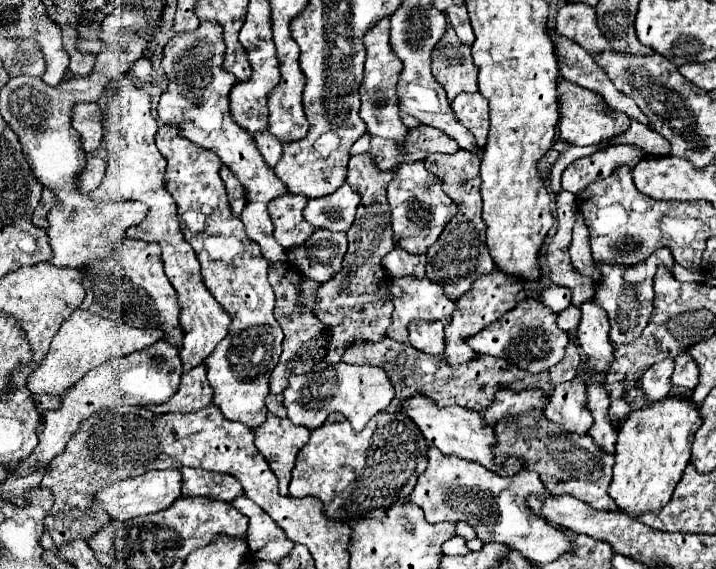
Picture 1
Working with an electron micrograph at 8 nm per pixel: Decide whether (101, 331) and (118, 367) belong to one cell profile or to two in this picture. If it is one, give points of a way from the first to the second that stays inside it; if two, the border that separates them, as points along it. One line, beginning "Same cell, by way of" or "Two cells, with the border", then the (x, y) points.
Two cells, with the border (81, 381), (83, 376), (88, 374), (93, 368), (98, 368), (101, 364), (113, 360), (113, 358), (120, 358), (121, 356), (144, 350), (152, 345)

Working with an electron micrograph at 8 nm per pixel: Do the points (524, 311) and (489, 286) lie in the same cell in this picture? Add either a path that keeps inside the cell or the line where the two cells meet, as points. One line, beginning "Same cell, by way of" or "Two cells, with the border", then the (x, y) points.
Two cells, with the border (476, 355), (476, 352), (467, 344), (467, 339), (488, 328), (495, 320), (501, 319), (501, 316), (504, 316), (517, 305), (517, 302), (525, 298)

